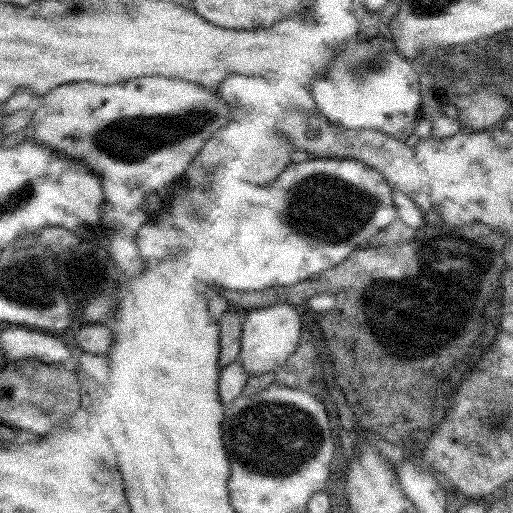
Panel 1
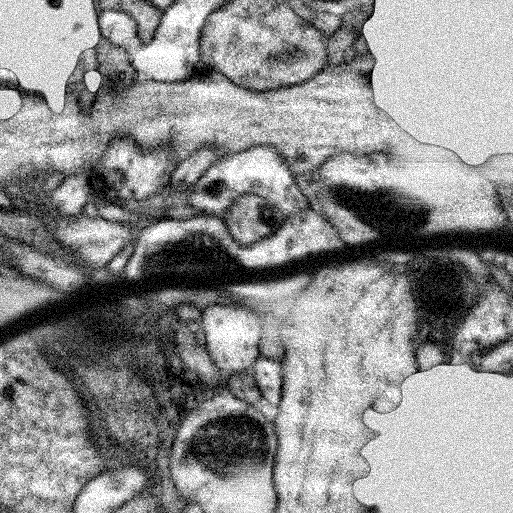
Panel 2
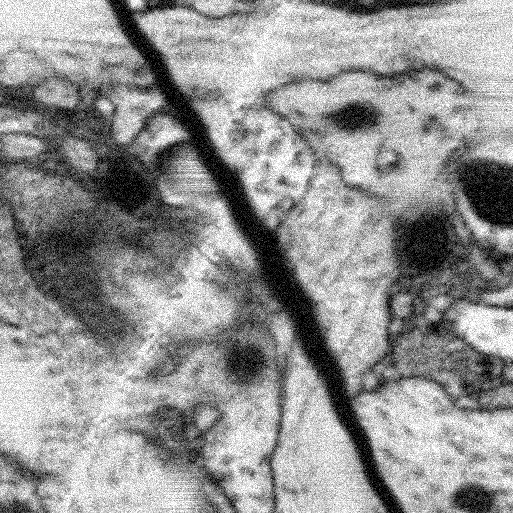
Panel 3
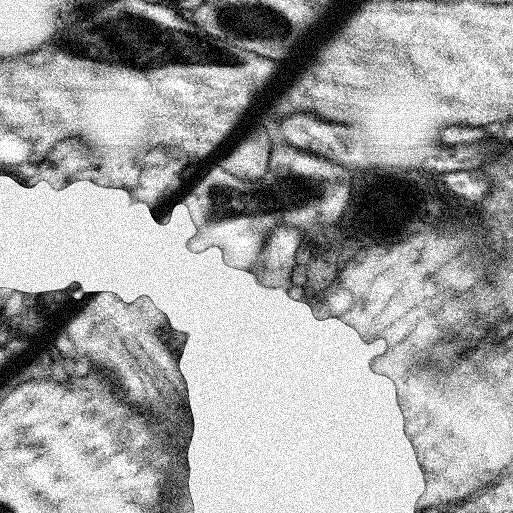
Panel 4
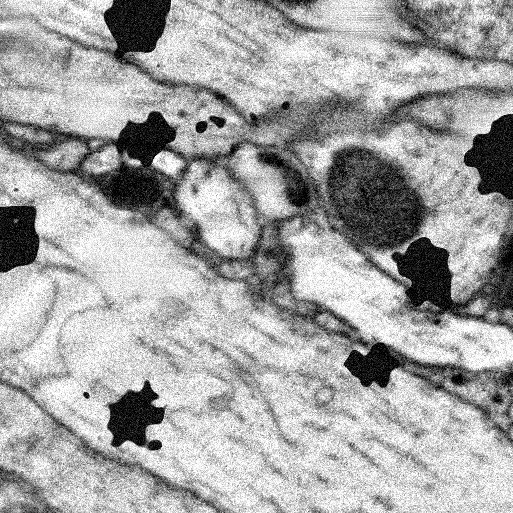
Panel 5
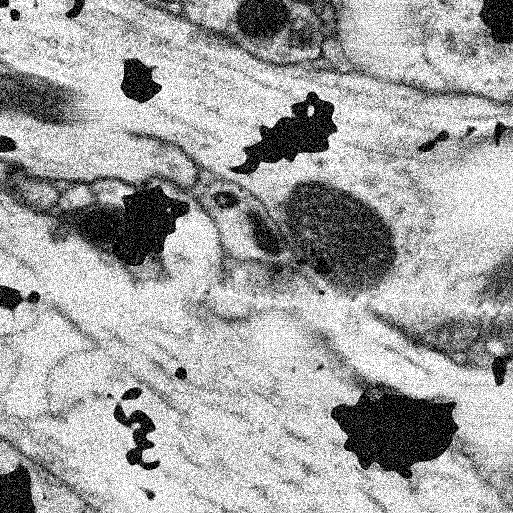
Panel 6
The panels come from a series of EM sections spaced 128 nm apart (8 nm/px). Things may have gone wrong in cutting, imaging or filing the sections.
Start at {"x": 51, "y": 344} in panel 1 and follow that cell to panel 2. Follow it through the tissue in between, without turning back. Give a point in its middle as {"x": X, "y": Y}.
{"x": 509, "y": 355}

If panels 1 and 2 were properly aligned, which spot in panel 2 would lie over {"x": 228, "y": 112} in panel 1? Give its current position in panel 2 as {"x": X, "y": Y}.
{"x": 290, "y": 176}

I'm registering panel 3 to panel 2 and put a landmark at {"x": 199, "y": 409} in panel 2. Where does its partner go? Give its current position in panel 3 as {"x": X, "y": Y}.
{"x": 217, "y": 326}

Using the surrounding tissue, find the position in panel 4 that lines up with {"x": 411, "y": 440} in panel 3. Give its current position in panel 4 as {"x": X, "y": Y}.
{"x": 42, "y": 453}

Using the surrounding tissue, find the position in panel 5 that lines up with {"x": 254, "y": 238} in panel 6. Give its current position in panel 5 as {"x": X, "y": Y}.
{"x": 290, "y": 196}

